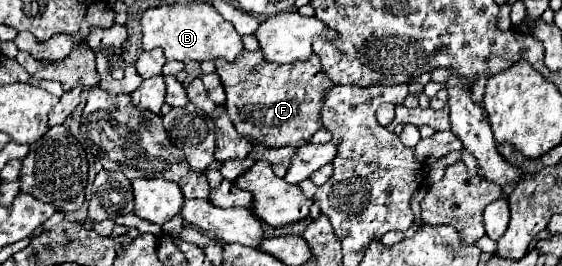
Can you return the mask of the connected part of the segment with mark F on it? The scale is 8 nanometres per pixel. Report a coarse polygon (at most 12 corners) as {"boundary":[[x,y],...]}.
{"boundary":[[218,59],[240,137],[300,147],[322,127],[320,59]]}

